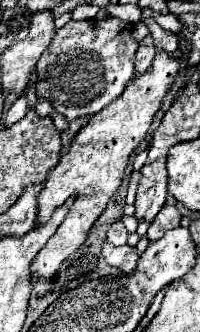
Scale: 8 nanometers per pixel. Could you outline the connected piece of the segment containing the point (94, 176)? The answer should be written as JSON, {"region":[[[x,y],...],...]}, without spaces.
{"region":[[[178,48],[172,55],[173,57],[168,57],[166,53],[156,53],[152,67],[134,81],[130,81],[118,99],[114,99],[110,105],[106,105],[102,111],[90,117],[90,121],[76,133],[68,153],[64,153],[58,165],[48,173],[46,183],[38,195],[36,227],[44,225],[54,213],[54,209],[64,205],[70,197],[74,197],[74,203],[70,205],[68,215],[64,217],[58,231],[50,237],[48,245],[44,245],[44,249],[40,249],[40,253],[32,261],[30,265],[32,281],[52,279],[56,275],[60,263],[86,241],[90,227],[100,217],[108,199],[122,183],[130,153],[146,137],[154,113],[160,109],[170,83],[174,81],[178,69],[181,68],[182,50]]]}

